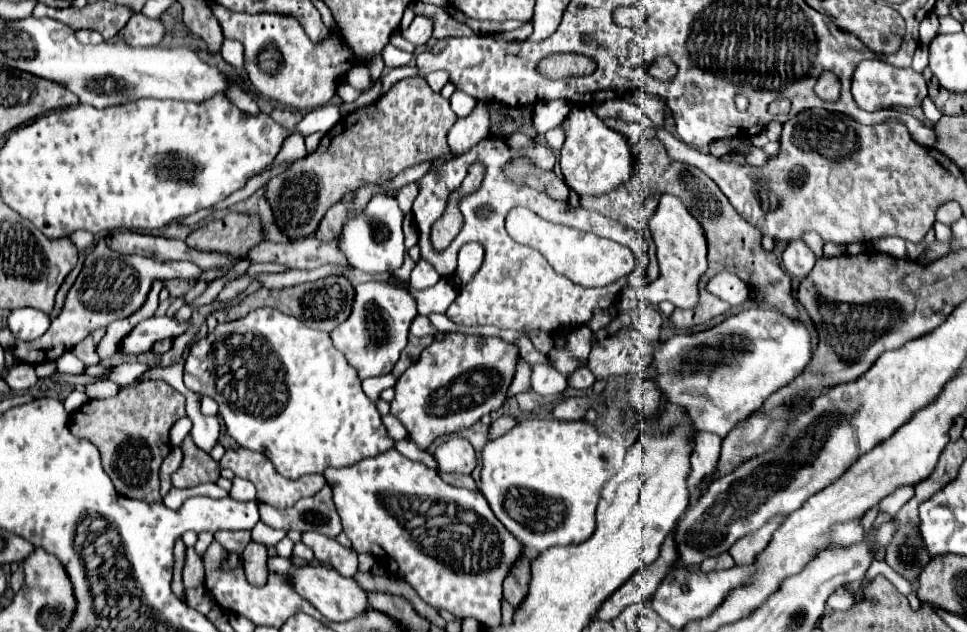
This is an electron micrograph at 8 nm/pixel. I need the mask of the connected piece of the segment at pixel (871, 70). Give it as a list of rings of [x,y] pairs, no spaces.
[[[864,60],[856,68],[854,92],[856,92],[854,98],[856,104],[868,112],[874,112],[880,108],[894,108],[894,106],[904,106],[904,108],[920,106],[922,100],[928,96],[928,86],[922,74],[916,74],[912,68],[896,68],[882,60]]]

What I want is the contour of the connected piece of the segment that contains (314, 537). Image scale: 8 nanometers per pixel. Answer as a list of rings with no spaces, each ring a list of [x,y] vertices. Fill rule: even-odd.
[[[316,532],[302,534],[302,542],[314,550],[314,556],[320,564],[328,564],[344,576],[356,574],[358,560],[356,560],[356,554],[352,548],[344,548],[342,544],[334,542],[332,538],[326,538]]]

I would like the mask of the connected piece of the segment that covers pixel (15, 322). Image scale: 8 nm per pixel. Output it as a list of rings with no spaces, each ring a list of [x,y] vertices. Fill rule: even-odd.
[[[16,308],[8,316],[8,328],[20,340],[34,340],[50,326],[50,316],[36,308]]]

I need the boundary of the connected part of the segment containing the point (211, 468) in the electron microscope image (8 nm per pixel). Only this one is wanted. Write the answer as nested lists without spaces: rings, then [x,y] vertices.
[[[190,436],[182,442],[184,460],[178,472],[172,474],[172,486],[176,488],[192,488],[204,482],[216,482],[220,478],[220,466],[216,460],[212,460],[210,454],[200,450]]]

